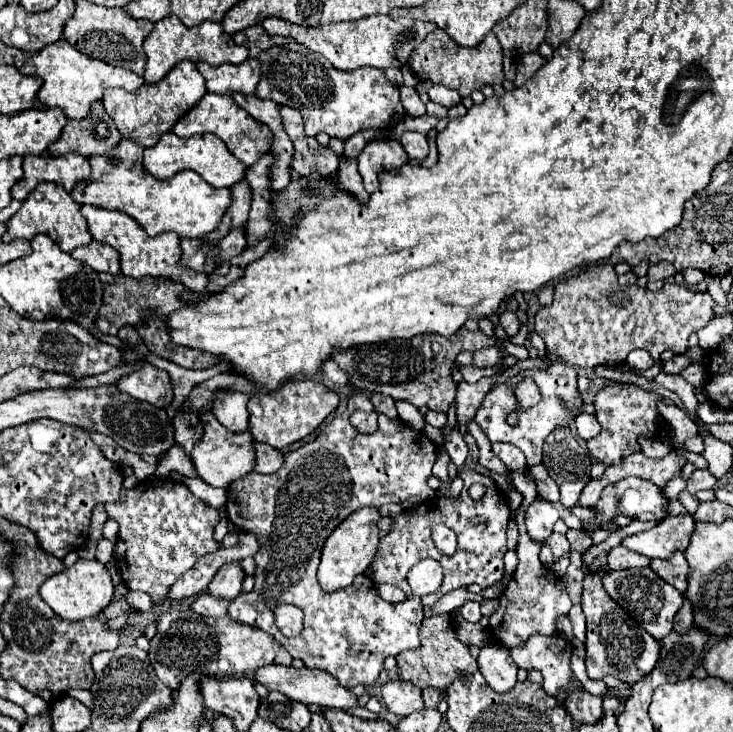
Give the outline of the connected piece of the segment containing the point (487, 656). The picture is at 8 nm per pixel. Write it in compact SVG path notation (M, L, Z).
M483 646L481 654L477 656L477 664L479 664L479 672L495 692L503 694L515 686L517 666L509 656L507 648Z

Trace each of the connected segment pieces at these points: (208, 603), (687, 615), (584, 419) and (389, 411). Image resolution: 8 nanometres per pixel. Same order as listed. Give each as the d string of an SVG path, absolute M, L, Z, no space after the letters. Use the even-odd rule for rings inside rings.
M201 594L199 598L195 598L195 602L191 604L193 612L201 614L201 616L213 616L213 618L219 618L219 616L227 616L227 606L229 602L223 602L221 598L215 598L211 594Z
M685 598L681 610L679 610L677 616L675 616L673 630L685 632L685 630L689 630L689 626L693 626L693 610L691 610L691 602L687 602L687 598Z
M593 414L577 416L577 418L575 418L575 424L577 424L577 436L579 436L581 440L585 440L585 442L601 432L601 426L599 426L599 422L597 422L597 418L595 418Z
M373 394L373 396L371 396L371 402L373 402L373 406L375 406L375 412L377 412L377 414L385 414L385 416L397 418L395 400L393 400L391 396L385 396L385 394Z

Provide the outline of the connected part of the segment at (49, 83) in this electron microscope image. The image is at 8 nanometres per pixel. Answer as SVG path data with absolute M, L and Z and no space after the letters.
M65 38L45 46L37 54L33 54L29 58L29 62L25 62L19 68L19 72L25 76L39 76L43 80L43 84L39 88L37 98L49 108L61 108L63 114L71 120L87 118L91 102L99 100L107 88L119 86L119 88L125 88L127 92L135 92L143 84L143 78L133 74L131 70L115 68L97 58L89 58L87 54L75 50Z

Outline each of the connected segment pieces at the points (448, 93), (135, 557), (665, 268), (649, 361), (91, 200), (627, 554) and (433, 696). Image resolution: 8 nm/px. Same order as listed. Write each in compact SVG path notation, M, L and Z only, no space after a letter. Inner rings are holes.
M433 86L433 88L429 88L427 94L429 94L431 102L437 102L437 104L447 106L447 108L451 108L451 106L461 102L461 96L455 90L449 90L445 86Z
M147 478L139 482L133 490L125 492L125 504L107 504L105 510L109 518L113 518L119 524L119 538L115 544L115 566L121 572L121 578L129 590L141 590L151 596L153 606L163 604L169 596L169 588L175 584L175 580L191 570L197 560L205 554L211 554L217 550L217 542L213 538L213 530L219 524L221 516L215 508L203 504L197 496L189 492L189 488L181 482L175 480L165 480L165 478Z
M657 262L657 264L651 264L649 266L649 274L647 278L651 282L655 280L667 280L667 278L673 278L675 276L675 268L671 262Z
M633 350L629 356L627 356L627 364L635 370L647 370L655 364L655 360L647 354L647 350Z
M123 138L107 154L91 156L89 164L91 176L73 186L73 200L79 204L91 204L105 210L125 212L131 218L135 218L147 230L149 236L173 230L179 236L203 238L219 226L223 212L231 204L229 188L211 188L193 170L181 170L173 178L157 180L143 168L137 156L137 142L133 140Z
M617 546L607 554L607 568L609 570L629 570L629 568L643 568L649 566L651 560L643 554L627 550L625 546Z
M425 688L423 690L423 702L427 708L437 708L441 700L441 692L437 688Z

